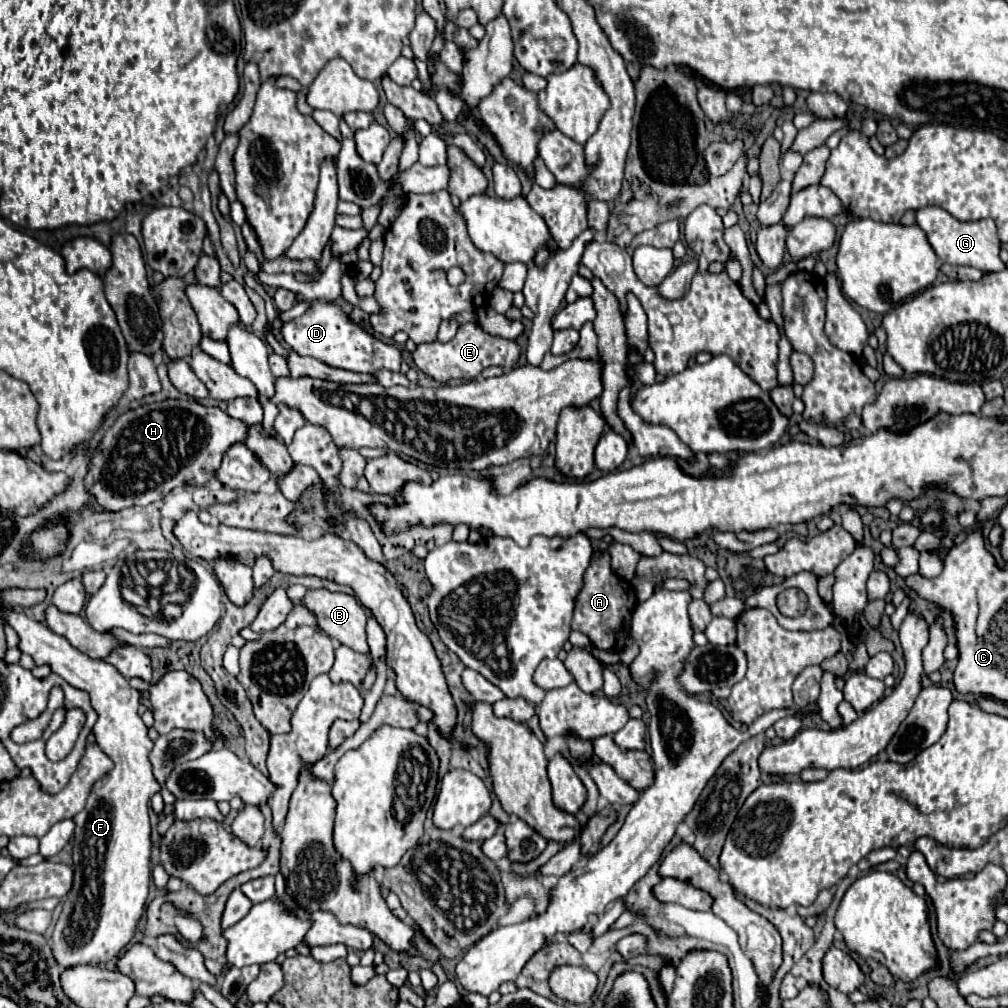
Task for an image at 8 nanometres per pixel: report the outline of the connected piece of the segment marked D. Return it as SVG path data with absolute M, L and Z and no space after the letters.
M313 301L311 307L297 319L283 323L283 341L301 357L315 357L329 367L347 369L355 373L377 373L379 369L399 371L401 353L395 345L387 345L367 333L361 325L353 323L347 313L329 301Z

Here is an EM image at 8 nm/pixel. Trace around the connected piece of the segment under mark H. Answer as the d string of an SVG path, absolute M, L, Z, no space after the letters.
M167 399L161 403L141 405L123 413L115 425L105 433L97 451L101 451L101 471L93 475L93 463L89 467L89 475L85 479L87 491L91 495L91 505L107 511L119 511L131 505L149 505L153 501L161 501L171 489L181 485L205 485L215 471L219 469L219 461L223 453L235 445L245 443L247 425L243 421L229 417L219 407L205 407L195 399Z

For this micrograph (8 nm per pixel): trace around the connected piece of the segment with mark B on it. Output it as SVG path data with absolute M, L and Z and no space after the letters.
M311 589L307 591L303 603L317 615L321 631L325 631L335 643L369 655L365 635L367 615L355 597L331 593L327 589Z

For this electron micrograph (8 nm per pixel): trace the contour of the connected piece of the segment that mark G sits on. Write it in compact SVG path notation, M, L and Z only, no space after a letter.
M923 207L917 211L915 223L917 223L917 227L921 227L925 231L929 245L933 247L933 251L937 253L937 257L943 263L969 265L969 267L981 269L983 273L1005 269L1005 263L999 259L1001 241L997 237L997 229L995 229L995 223L991 219L963 223L963 221L955 219L953 215L949 215L947 211L943 211L941 207Z

